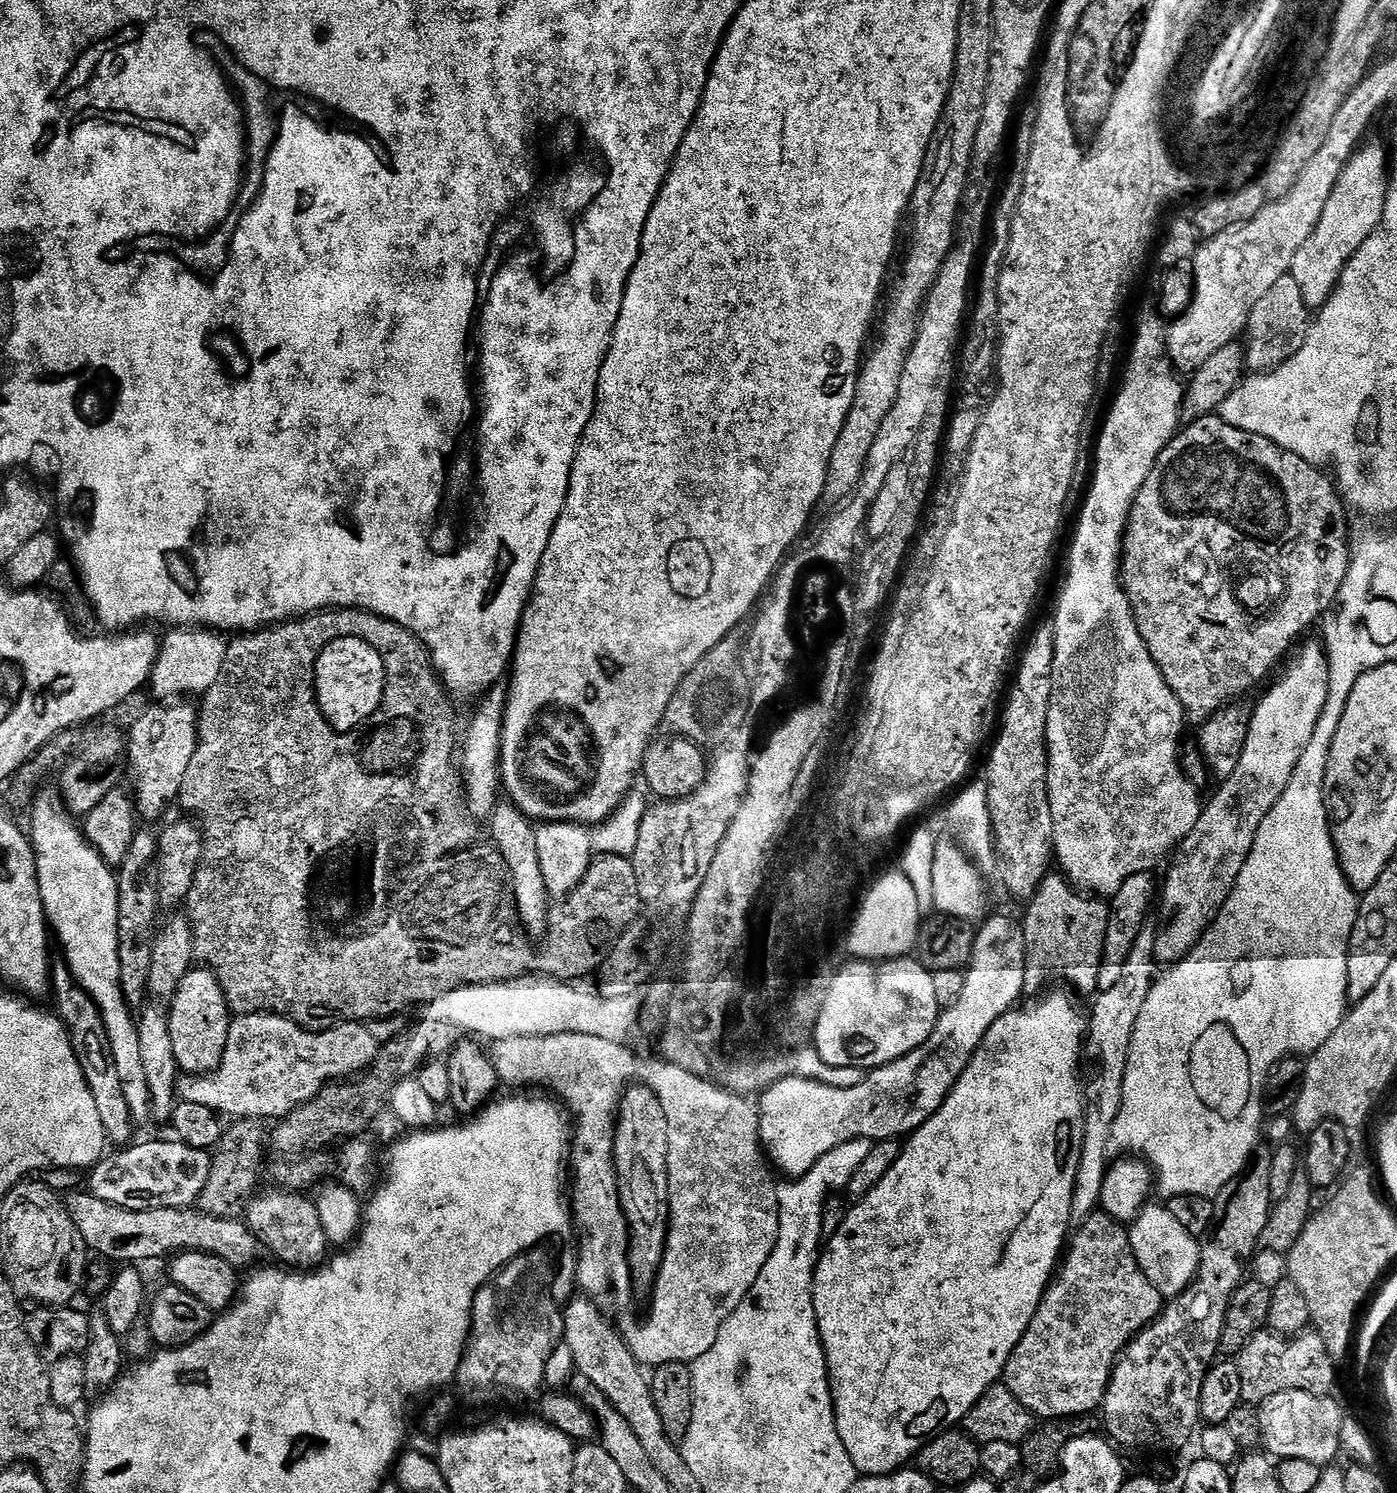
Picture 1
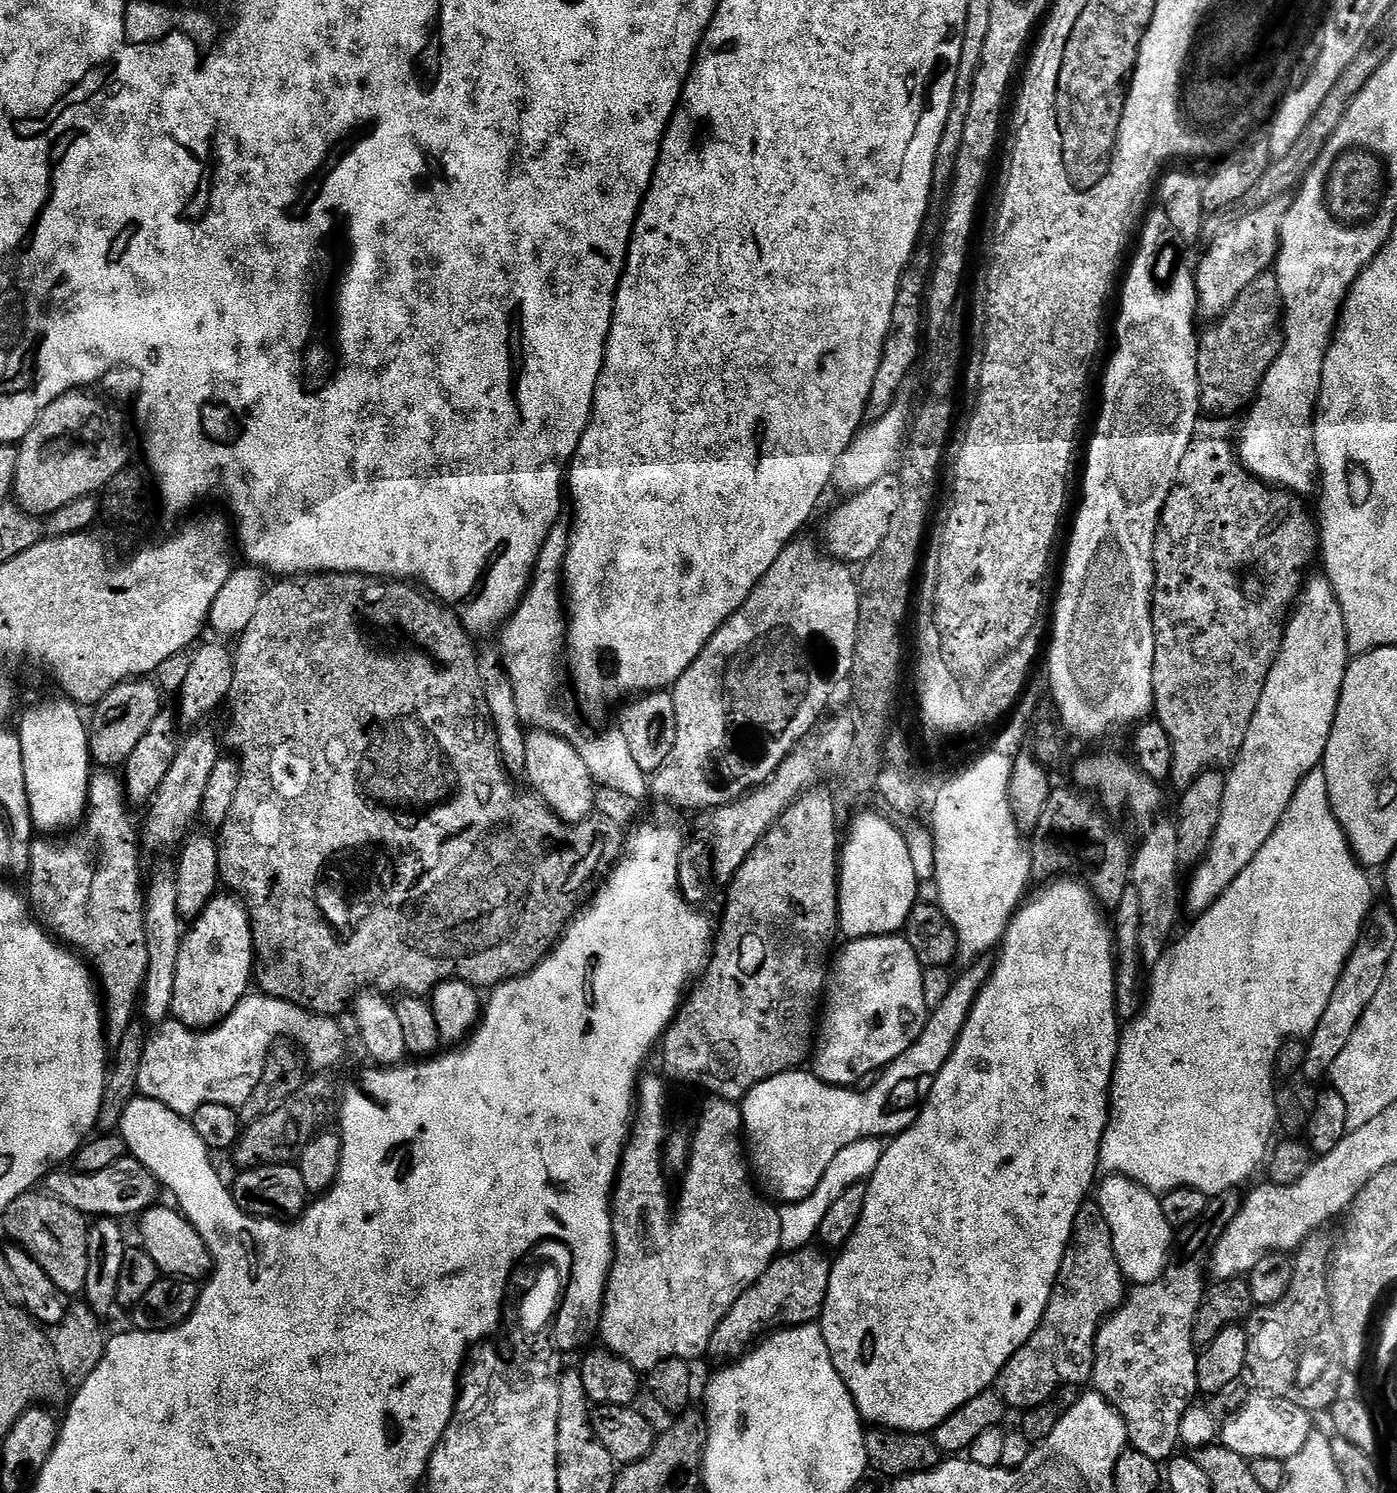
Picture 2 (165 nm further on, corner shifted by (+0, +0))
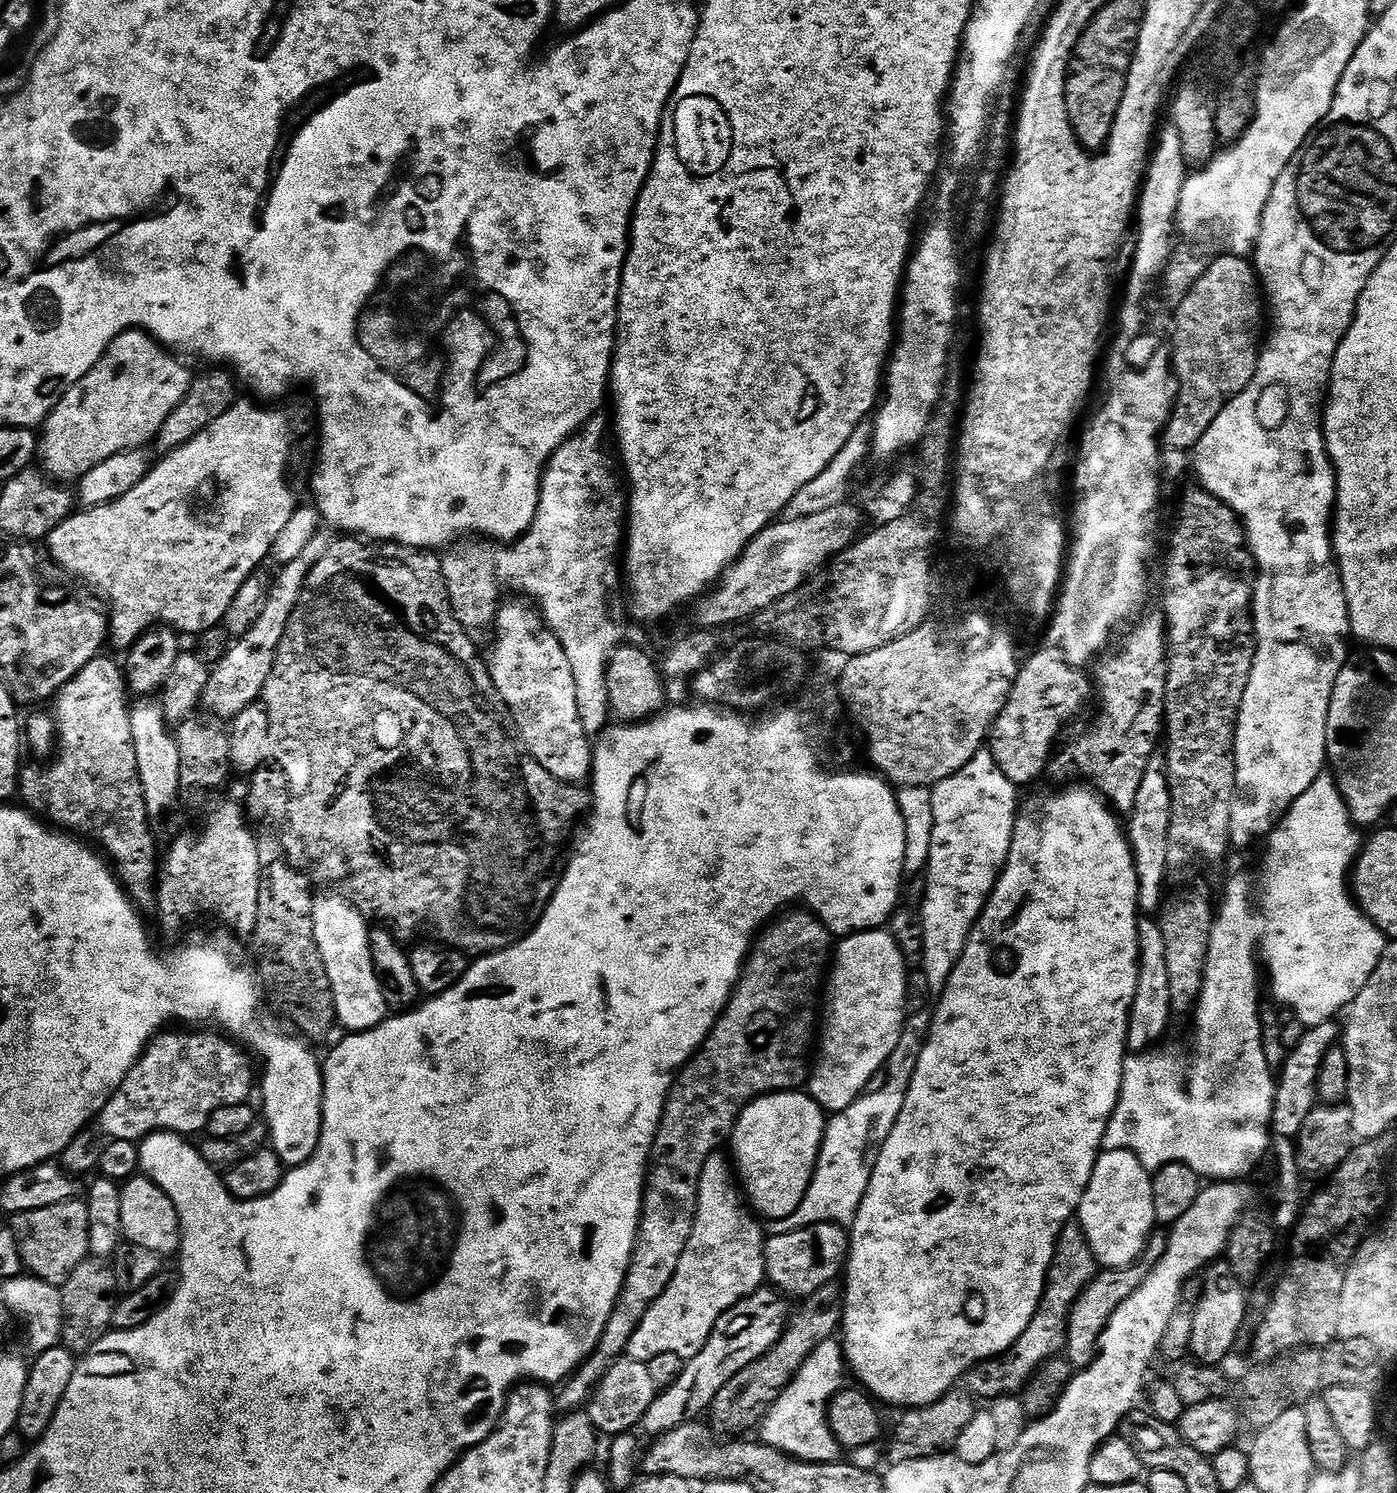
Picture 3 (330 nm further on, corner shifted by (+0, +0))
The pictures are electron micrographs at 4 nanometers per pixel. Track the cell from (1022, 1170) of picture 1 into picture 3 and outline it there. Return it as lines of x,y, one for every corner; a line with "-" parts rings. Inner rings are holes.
1072,786
1069,792
1052,792
1049,796
1032,796
1028,801
1019,805
1019,812
1016,815
1016,825
1013,828
1012,845
1009,848
1009,857
1006,858
1005,866
1001,870
993,892
989,894
985,908
978,917
976,925
973,926
969,940
965,944
965,950
961,954
960,961
954,966
953,973
949,980
942,987
938,999
934,1004
932,1015
932,1025
928,1031
928,1038
924,1042
924,1049
918,1058
918,1066
914,1070
914,1078
910,1082
910,1090
906,1094
906,1102
902,1102
902,1114
898,1114
898,1122
894,1122
894,1130
890,1130
890,1138
882,1146
878,1154
878,1162
870,1174
870,1186
866,1186
866,1194
862,1198
862,1206
858,1210
856,1219
850,1225
850,1251
846,1265
846,1280
848,1285
843,1285
844,1294
844,1323
842,1325
842,1345
844,1359
847,1367
861,1380
859,1383
877,1401
885,1400
888,1404
893,1404
899,1410
909,1408
925,1408
928,1404
933,1404
936,1400
941,1400
944,1395
953,1391
956,1384
965,1379
971,1372
975,1364
981,1364
983,1360
995,1360
998,1356
1003,1356
1009,1348
1012,1348
1022,1338
1026,1326
1034,1318
1034,1314
1040,1305
1040,1299
1044,1293
1044,1287
1048,1281
1048,1271
1054,1258
1056,1240
1060,1236
1060,1231
1079,1213
1080,1203
1088,1189
1090,1178
1094,1174
1094,1166
1097,1158
1100,1157
1104,1146
1104,1135
1106,1126
1118,1106
1120,1097
1120,1087
1122,1086
1122,1074
1124,1073
1124,1057
1128,1052
1128,1015
1134,1002
1134,994
1138,986
1138,970
1140,969
1140,947
1138,946
1138,926
1140,920
1140,903
1138,902
1138,874
1134,866
1132,857
1132,845
1128,843
1128,838
1122,824
1119,824
1117,813
1106,803
1103,796
1097,794
1088,786

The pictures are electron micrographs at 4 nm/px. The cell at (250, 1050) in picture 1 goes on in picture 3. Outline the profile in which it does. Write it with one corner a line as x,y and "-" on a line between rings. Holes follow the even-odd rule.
173,1030
161,1031
148,1044
148,1048
140,1055
140,1061
134,1066
134,1070
130,1070
130,1074
126,1074
126,1082
122,1082
122,1086
118,1086
116,1093
110,1098
110,1102
106,1102
106,1106
98,1113
98,1124
100,1120
99,1131
103,1133
109,1141
118,1139
132,1140
139,1142
145,1136
149,1136
151,1132
178,1132
181,1134
192,1134
188,1132
203,1133
208,1127
208,1119
214,1110
218,1110
222,1106
234,1106
235,1104
245,1103
249,1099
248,1091
253,1091
254,1080
252,1084
252,1064
249,1053
237,1041
229,1038
227,1035
216,1032
204,1032
208,1030
184,1030
188,1032
172,1032

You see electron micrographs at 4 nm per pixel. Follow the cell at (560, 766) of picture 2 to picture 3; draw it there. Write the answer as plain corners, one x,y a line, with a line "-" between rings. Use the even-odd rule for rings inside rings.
512,599
516,600
510,601
509,604
508,601
501,603
496,614
496,641
492,644
492,653
487,653
486,656
488,672
506,706
512,711
512,722
520,731
520,736
533,758
542,766
546,766
546,770
550,770
554,778
565,780
567,784
580,784
592,775
594,744
578,718
578,690
570,658
562,642
558,642
554,633
544,627
537,609
527,599

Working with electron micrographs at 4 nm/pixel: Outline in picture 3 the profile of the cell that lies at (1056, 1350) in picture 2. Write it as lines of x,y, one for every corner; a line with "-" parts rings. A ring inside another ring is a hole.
1069,1222
1060,1231
1060,1236
1056,1240
1054,1258
1048,1271
1048,1281
1030,1326
1026,1326
1022,1338
1018,1338
1016,1345
1009,1348
1003,1356
998,1356
995,1360
983,1360
981,1364
975,1364
972,1367
966,1377
967,1391
973,1397
979,1398
981,1401
983,1401
982,1399
987,1400
987,1402
1023,1393
1025,1384
1032,1379
1033,1374
1047,1360
1057,1359
1067,1349
1070,1310
1085,1286
1095,1278
1097,1271
1096,1259
1090,1250
1088,1239
1085,1238
1083,1230
1080,1229
1079,1223

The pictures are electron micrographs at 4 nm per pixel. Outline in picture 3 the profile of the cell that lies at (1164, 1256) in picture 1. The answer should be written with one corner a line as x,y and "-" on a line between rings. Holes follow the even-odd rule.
1125,1148
1101,1151
1080,1203
1078,1223
1101,1269
1128,1268
1141,1259
1157,1222
1152,1176
1149,1169
1141,1166
1136,1155

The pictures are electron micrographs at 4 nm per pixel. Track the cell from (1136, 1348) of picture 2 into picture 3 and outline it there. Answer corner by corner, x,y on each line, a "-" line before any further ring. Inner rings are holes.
1143,1263
1131,1264
1128,1268
1110,1268
1097,1271
1095,1278
1085,1286
1080,1297
1074,1302
1068,1319
1068,1346
1066,1359
1072,1363
1073,1369
1083,1370
1089,1368
1096,1360
1096,1354
1100,1347
1100,1335
1106,1330
1114,1310
1142,1286
1142,1282
1148,1276
1149,1269
1143,1268

